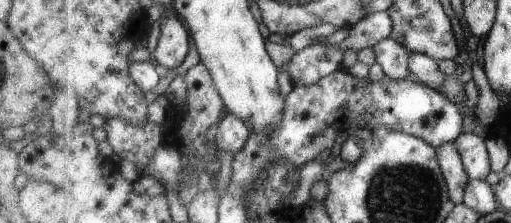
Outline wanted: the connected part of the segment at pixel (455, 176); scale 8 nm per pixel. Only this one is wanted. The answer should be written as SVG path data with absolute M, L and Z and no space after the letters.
M456 141L448 142L448 144L440 146L437 150L444 174L447 176L452 200L454 200L456 206L460 206L460 204L465 203L466 189L471 179L466 172L462 154L460 154L460 150L458 150Z

